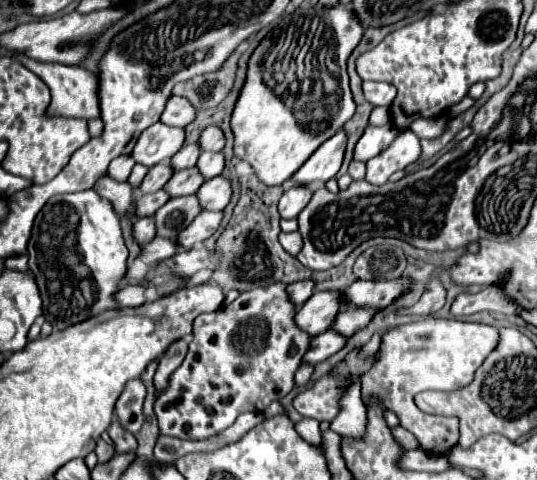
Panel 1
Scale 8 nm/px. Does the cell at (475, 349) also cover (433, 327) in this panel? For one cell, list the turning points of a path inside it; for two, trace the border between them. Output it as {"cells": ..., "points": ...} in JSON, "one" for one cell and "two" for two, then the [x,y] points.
{"cells":"one","points":[[455,337]]}

